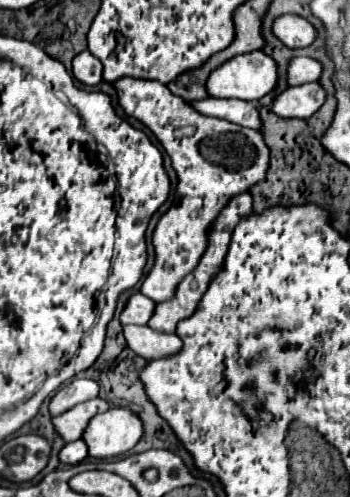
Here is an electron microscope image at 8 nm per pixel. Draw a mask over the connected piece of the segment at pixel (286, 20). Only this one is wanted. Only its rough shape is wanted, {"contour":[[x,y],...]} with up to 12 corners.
{"contour":[[280,15],[272,33],[286,47],[306,47],[314,27],[298,15]]}

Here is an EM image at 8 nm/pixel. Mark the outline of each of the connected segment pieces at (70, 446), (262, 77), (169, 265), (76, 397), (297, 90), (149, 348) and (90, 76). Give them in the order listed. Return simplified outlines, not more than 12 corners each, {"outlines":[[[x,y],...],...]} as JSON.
{"outlines":[[[82,439],[66,443],[58,453],[64,465],[82,463],[88,457]],[[232,57],[206,79],[210,97],[258,101],[276,87],[274,59]],[[118,79],[162,143],[176,201],[140,287],[160,303],[200,261],[228,199],[264,179],[260,131],[194,111],[164,83]],[[92,379],[66,383],[50,401],[50,413],[60,415],[78,403],[98,397]],[[320,83],[288,87],[272,111],[284,119],[308,119],[324,103]],[[126,325],[128,347],[158,359],[180,351],[176,333],[152,331],[148,325]],[[90,51],[74,57],[74,77],[88,87],[102,81],[102,63]]]}

